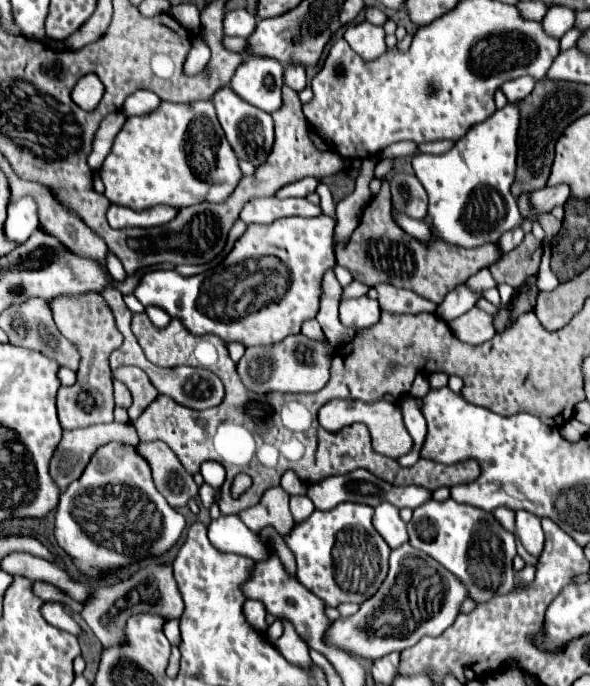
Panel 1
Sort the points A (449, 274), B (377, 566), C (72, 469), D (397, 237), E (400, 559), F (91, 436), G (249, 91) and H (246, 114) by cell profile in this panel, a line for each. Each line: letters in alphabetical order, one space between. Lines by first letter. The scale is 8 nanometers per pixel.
A D
B
C F
E
G
H

